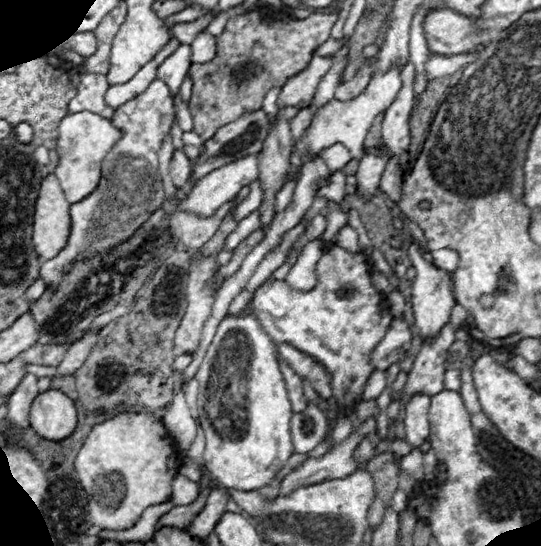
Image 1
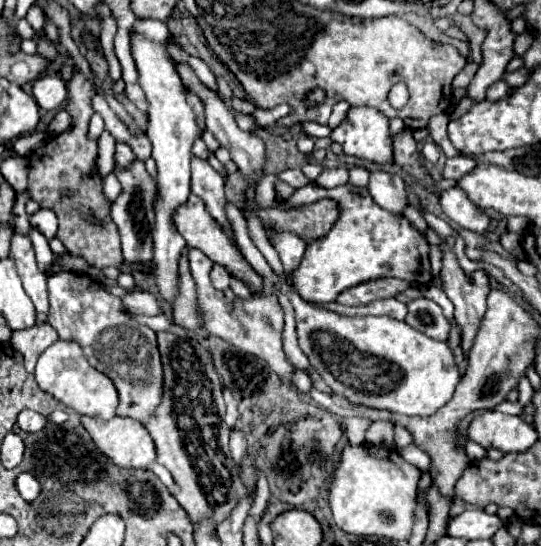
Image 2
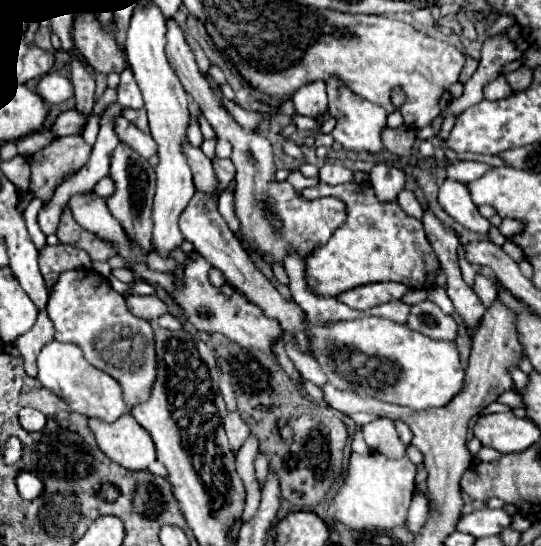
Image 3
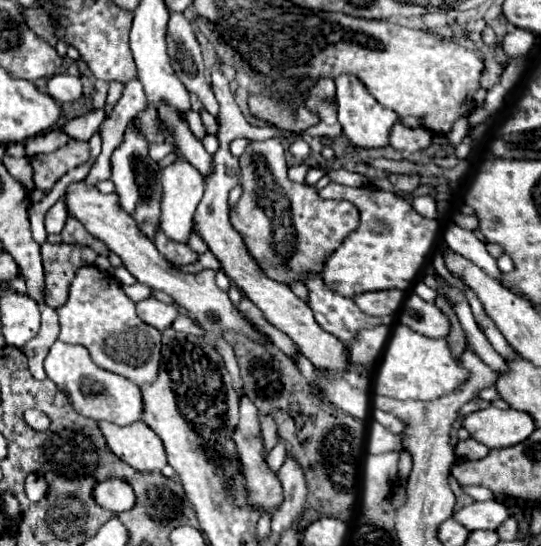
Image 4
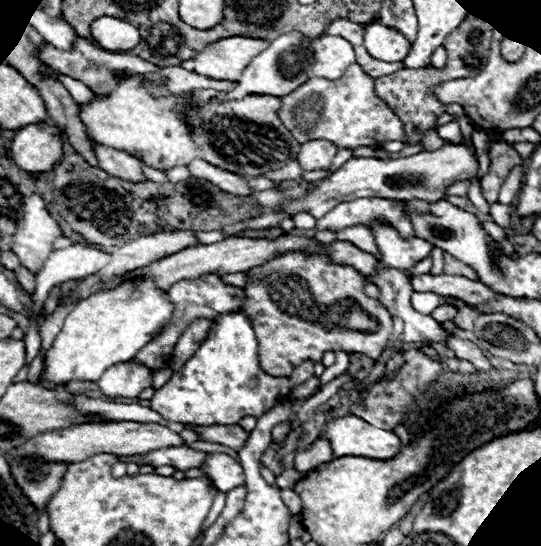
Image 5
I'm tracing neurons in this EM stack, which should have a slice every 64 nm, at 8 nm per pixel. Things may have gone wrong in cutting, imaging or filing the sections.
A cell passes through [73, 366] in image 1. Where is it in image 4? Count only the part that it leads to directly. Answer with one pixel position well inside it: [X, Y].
[249, 423]

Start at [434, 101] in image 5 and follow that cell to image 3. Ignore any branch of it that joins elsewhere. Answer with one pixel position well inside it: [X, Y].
[53, 260]

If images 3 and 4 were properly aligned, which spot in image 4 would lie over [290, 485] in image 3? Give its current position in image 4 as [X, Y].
[308, 492]

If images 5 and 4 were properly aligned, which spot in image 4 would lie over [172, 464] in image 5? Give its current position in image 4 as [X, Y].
[461, 225]

